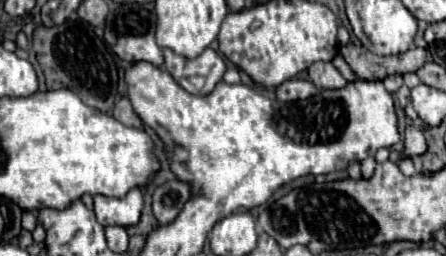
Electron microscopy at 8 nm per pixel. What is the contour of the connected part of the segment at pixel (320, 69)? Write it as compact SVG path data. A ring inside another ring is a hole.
M314 62L308 68L308 74L316 86L326 88L326 90L336 90L348 84L346 78L332 66L332 62Z

